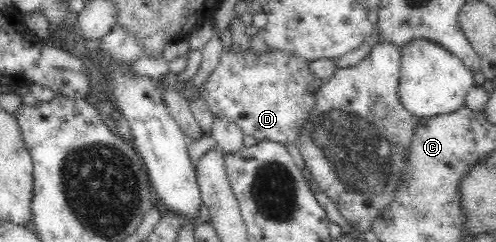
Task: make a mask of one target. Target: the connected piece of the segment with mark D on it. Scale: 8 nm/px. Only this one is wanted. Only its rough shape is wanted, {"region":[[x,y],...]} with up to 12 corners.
{"region":[[223,49],[199,95],[244,135],[296,143],[324,81],[284,51]]}

